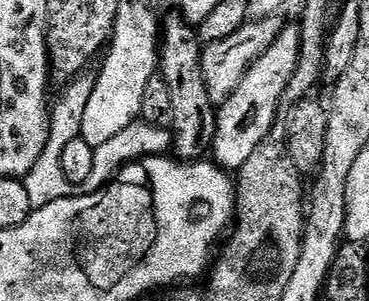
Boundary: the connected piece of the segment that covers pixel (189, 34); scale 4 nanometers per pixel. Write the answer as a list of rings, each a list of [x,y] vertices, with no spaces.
[[[182,16],[162,19],[158,69],[165,84],[169,84],[169,100],[173,100],[169,129],[174,157],[199,160],[212,149],[215,140],[216,103],[205,88],[201,43],[196,27]]]

